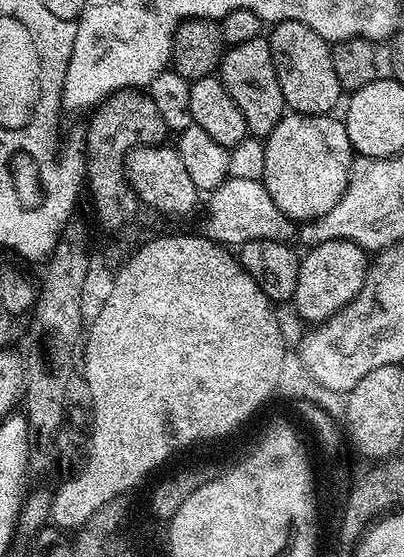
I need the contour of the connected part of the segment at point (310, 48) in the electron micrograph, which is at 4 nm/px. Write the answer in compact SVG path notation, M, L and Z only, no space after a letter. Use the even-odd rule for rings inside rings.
M282 20L271 25L272 33L266 39L274 58L274 74L278 74L278 86L282 86L282 98L293 113L301 116L326 116L332 107L342 100L338 74L334 74L334 62L329 41L310 30L302 22Z

